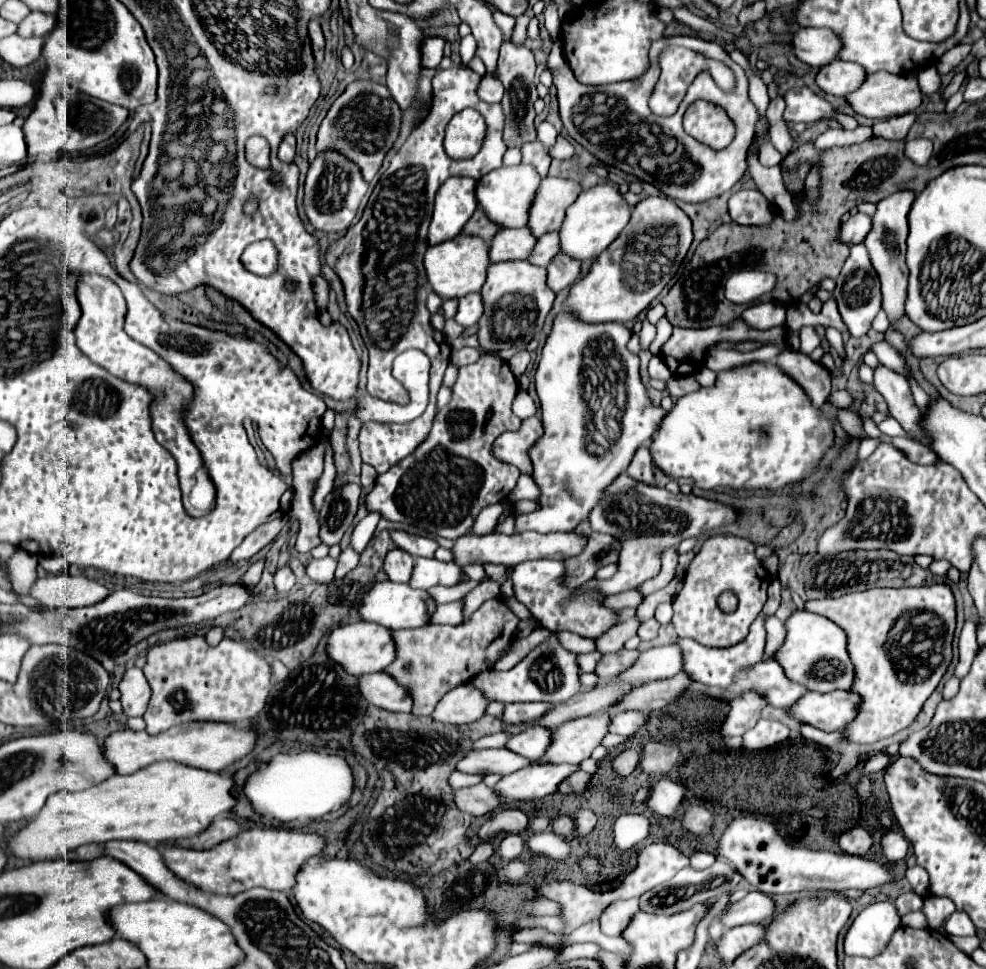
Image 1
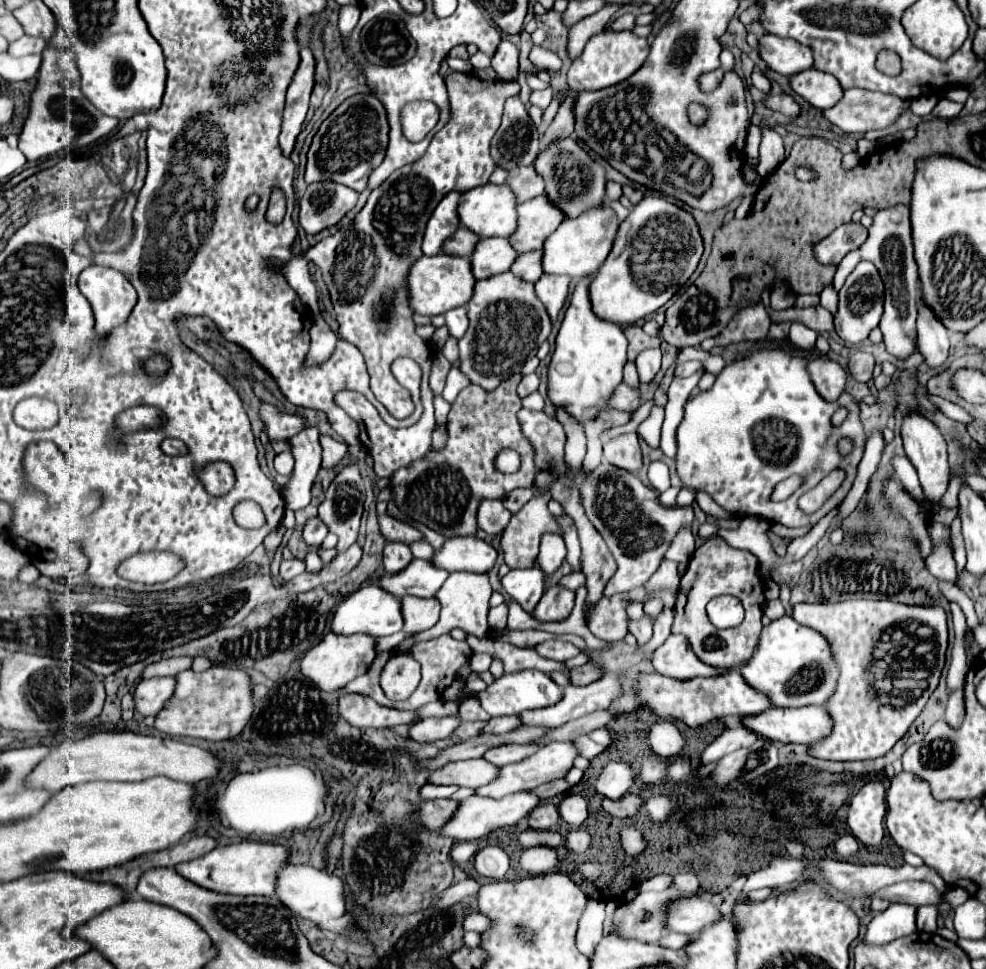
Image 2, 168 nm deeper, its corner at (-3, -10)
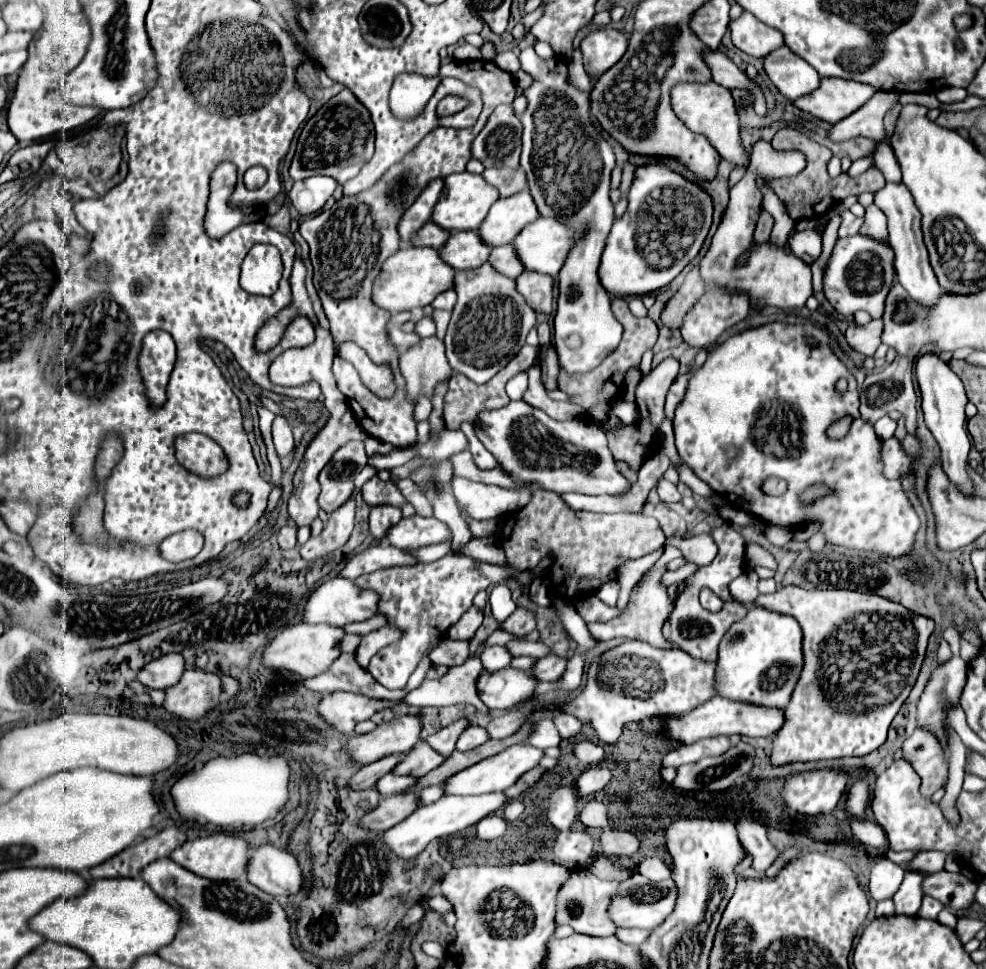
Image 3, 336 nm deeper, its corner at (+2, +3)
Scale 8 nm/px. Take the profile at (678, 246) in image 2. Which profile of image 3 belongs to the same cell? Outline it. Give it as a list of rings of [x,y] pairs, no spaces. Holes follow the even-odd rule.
[[[660,161],[636,167],[626,199],[628,209],[614,221],[600,263],[600,281],[614,297],[644,295],[668,285],[702,249],[714,213],[712,197],[700,185]]]

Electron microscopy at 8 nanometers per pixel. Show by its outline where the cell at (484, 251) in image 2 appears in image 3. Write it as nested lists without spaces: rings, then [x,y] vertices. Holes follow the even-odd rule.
[[[476,231],[468,233],[450,233],[448,241],[440,249],[440,257],[452,265],[452,269],[476,269],[484,261],[488,261],[490,247],[482,243],[480,235]]]

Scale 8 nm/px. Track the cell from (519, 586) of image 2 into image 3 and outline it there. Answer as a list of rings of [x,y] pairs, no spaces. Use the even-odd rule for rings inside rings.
[[[446,555],[434,563],[416,563],[408,567],[388,567],[378,569],[356,579],[360,589],[372,589],[378,593],[378,615],[386,617],[386,623],[398,627],[402,637],[386,647],[382,647],[370,661],[372,677],[386,689],[402,689],[408,677],[414,673],[420,657],[428,653],[434,633],[444,635],[472,605],[472,599],[478,591],[488,589],[490,585],[510,579],[514,569],[498,567],[492,563],[476,561],[464,555]]]

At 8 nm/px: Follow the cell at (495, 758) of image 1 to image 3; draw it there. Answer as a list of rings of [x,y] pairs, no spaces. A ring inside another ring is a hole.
[[[420,739],[408,753],[402,755],[400,763],[396,765],[396,769],[392,773],[422,777],[428,771],[436,769],[442,761],[444,761],[444,757],[440,753],[436,753],[424,739]]]

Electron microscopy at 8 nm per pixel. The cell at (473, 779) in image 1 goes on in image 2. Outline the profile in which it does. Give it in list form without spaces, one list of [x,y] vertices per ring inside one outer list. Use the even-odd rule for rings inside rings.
[[[425,784],[421,788],[423,800],[435,800],[435,798],[451,798],[459,786],[445,786],[445,784]]]

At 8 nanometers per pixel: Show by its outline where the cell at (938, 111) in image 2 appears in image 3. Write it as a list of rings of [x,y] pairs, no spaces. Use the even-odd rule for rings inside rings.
[[[946,87],[946,89],[940,89],[936,93],[936,99],[940,103],[954,103],[954,101],[962,101],[966,97],[966,89],[958,89],[958,87]]]

